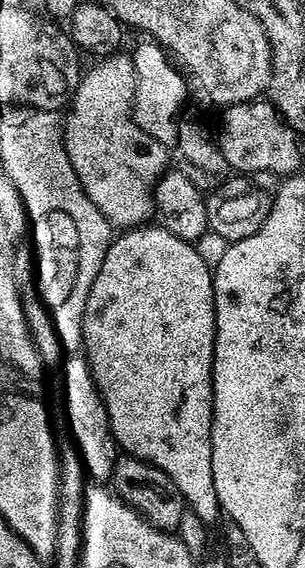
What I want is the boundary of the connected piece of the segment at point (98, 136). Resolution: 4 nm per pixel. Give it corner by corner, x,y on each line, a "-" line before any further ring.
109,55
101,64
96,64
92,69
83,73
79,86
70,97
72,113
67,113
66,127
64,130
64,145
68,150
76,177
84,187
84,192
98,206
98,210
120,230
131,230
143,225
152,216
154,210
154,189
161,179
164,167
170,160
167,152
139,152
136,148
120,148
120,123
124,116
132,111
132,99
136,97
136,67
132,64
131,55

